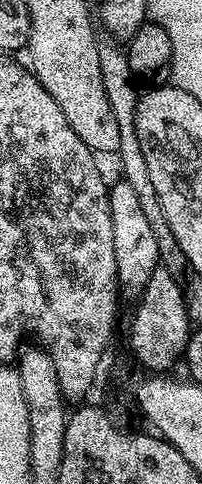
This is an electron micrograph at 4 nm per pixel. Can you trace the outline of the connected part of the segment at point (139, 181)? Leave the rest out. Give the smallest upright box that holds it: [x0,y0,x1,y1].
[99,41,185,275]

